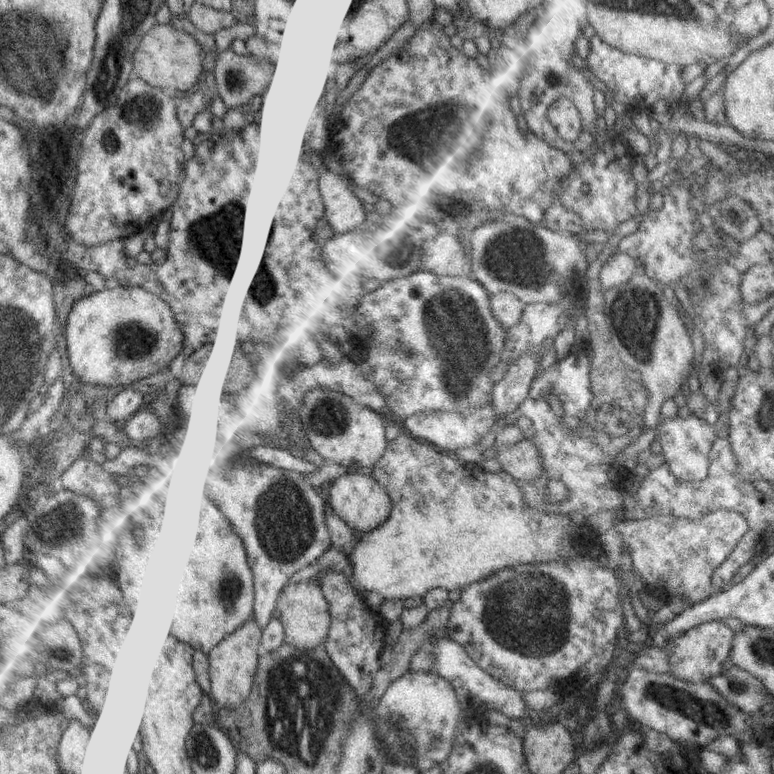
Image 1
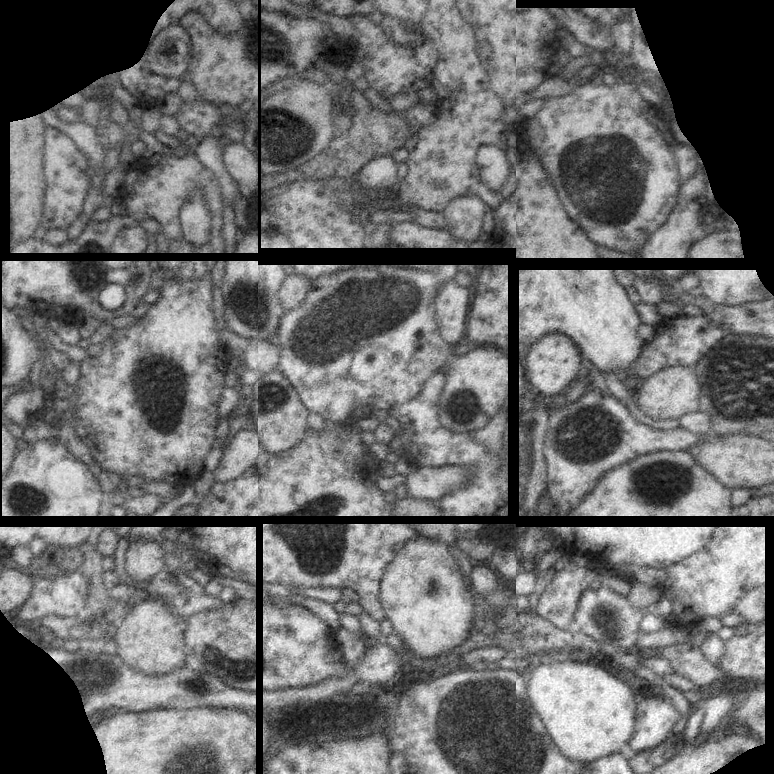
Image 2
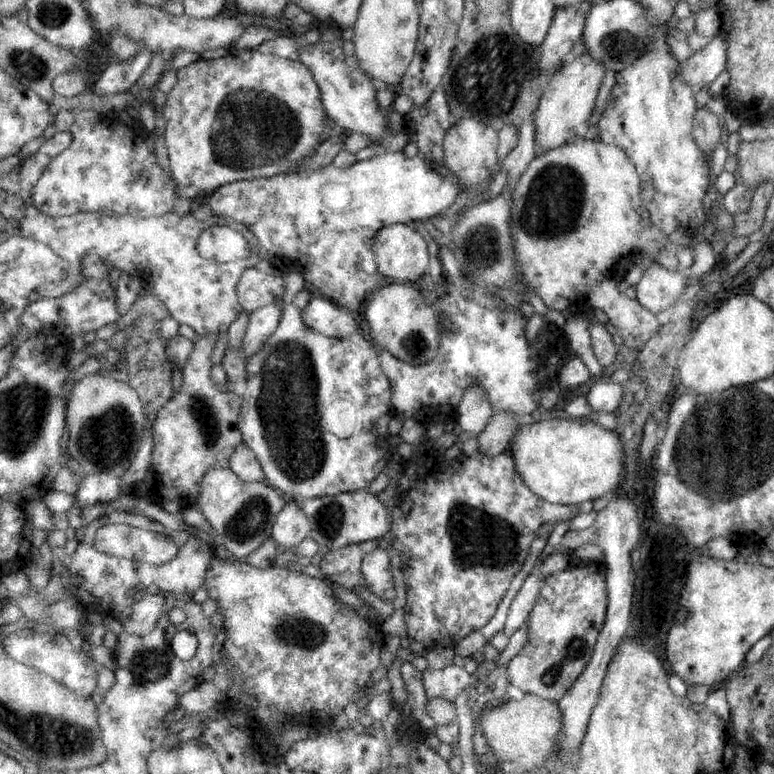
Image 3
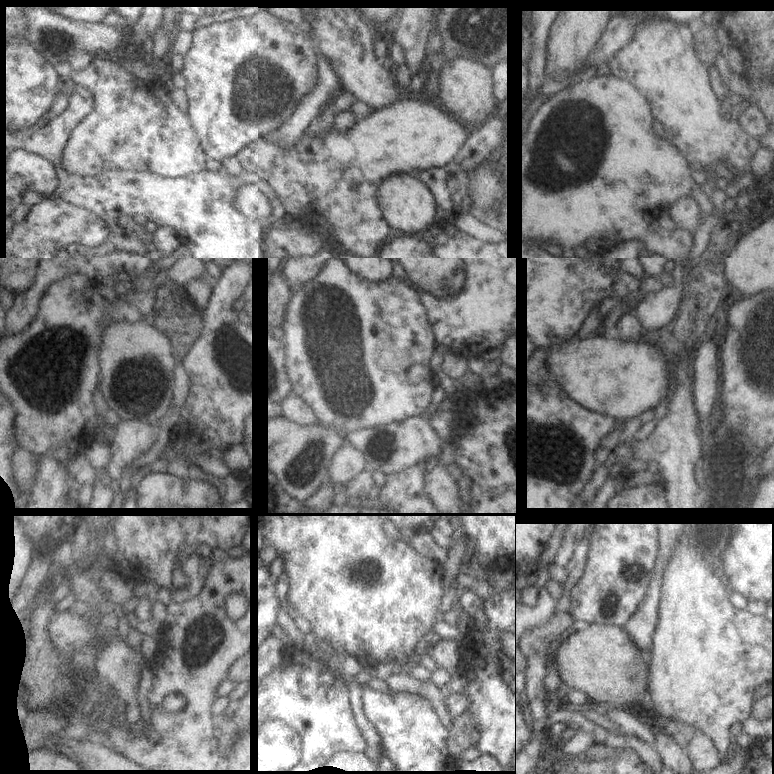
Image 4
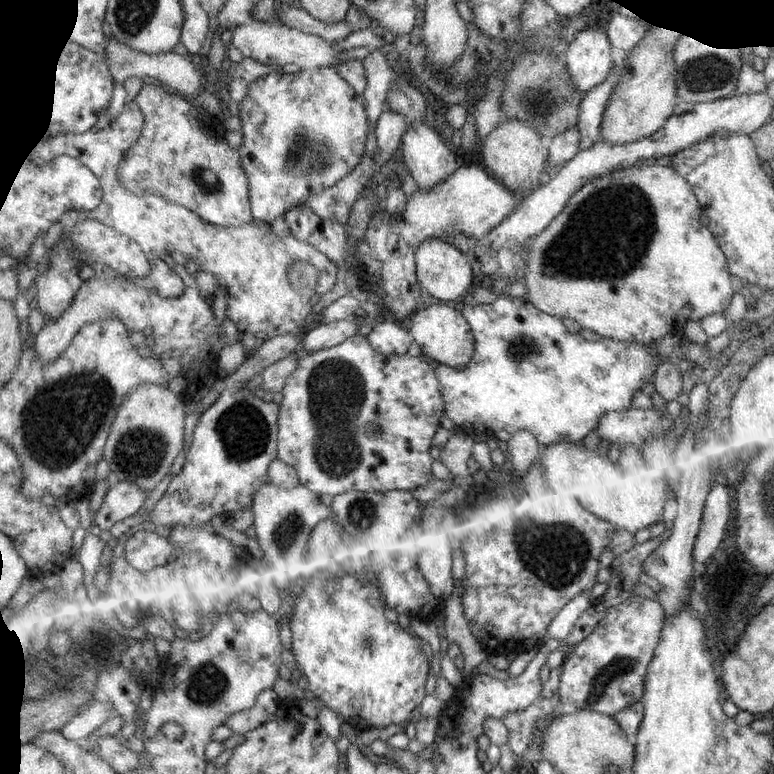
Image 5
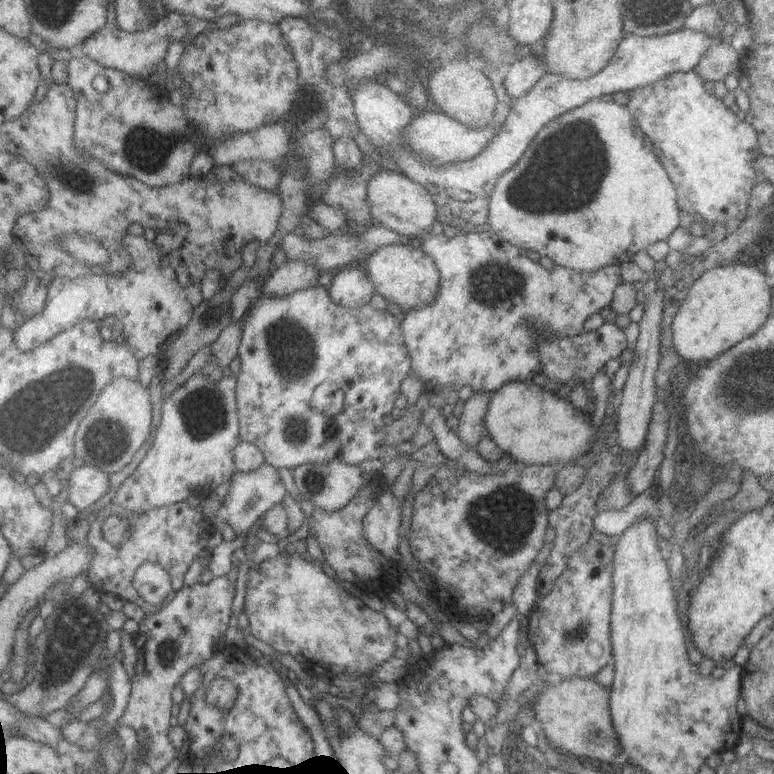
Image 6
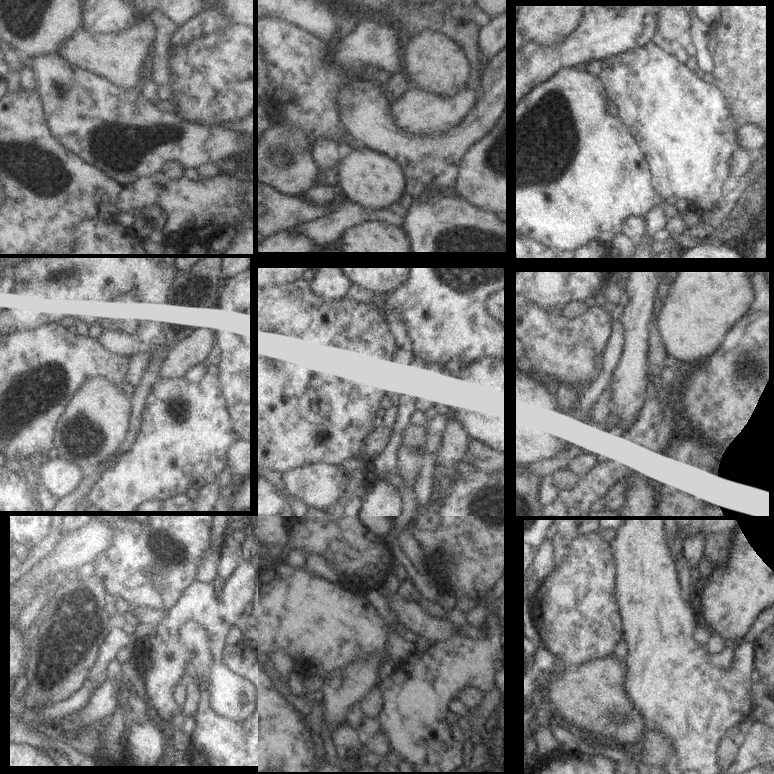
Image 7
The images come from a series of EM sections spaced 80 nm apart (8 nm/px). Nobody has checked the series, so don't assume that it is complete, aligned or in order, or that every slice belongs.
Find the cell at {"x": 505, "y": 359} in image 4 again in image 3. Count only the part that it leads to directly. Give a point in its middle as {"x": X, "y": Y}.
{"x": 476, "y": 411}

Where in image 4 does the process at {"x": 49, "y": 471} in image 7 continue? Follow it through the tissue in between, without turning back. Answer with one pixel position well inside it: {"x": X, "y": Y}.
{"x": 131, "y": 439}

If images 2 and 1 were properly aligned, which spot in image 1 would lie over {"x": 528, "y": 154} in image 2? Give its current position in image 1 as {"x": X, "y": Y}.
{"x": 570, "y": 548}

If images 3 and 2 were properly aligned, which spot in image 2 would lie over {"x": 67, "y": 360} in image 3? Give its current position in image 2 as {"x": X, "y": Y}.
{"x": 330, "y": 70}

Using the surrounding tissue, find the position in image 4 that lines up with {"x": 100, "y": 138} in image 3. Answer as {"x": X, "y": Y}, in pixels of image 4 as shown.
{"x": 121, "y": 103}

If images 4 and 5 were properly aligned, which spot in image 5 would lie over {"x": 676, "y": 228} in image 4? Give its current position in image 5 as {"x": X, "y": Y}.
{"x": 702, "y": 338}

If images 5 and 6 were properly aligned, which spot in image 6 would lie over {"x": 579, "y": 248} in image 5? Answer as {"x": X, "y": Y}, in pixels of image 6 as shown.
{"x": 540, "y": 186}

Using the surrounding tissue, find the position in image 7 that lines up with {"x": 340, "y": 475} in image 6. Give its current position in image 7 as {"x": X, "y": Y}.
{"x": 335, "y": 477}

